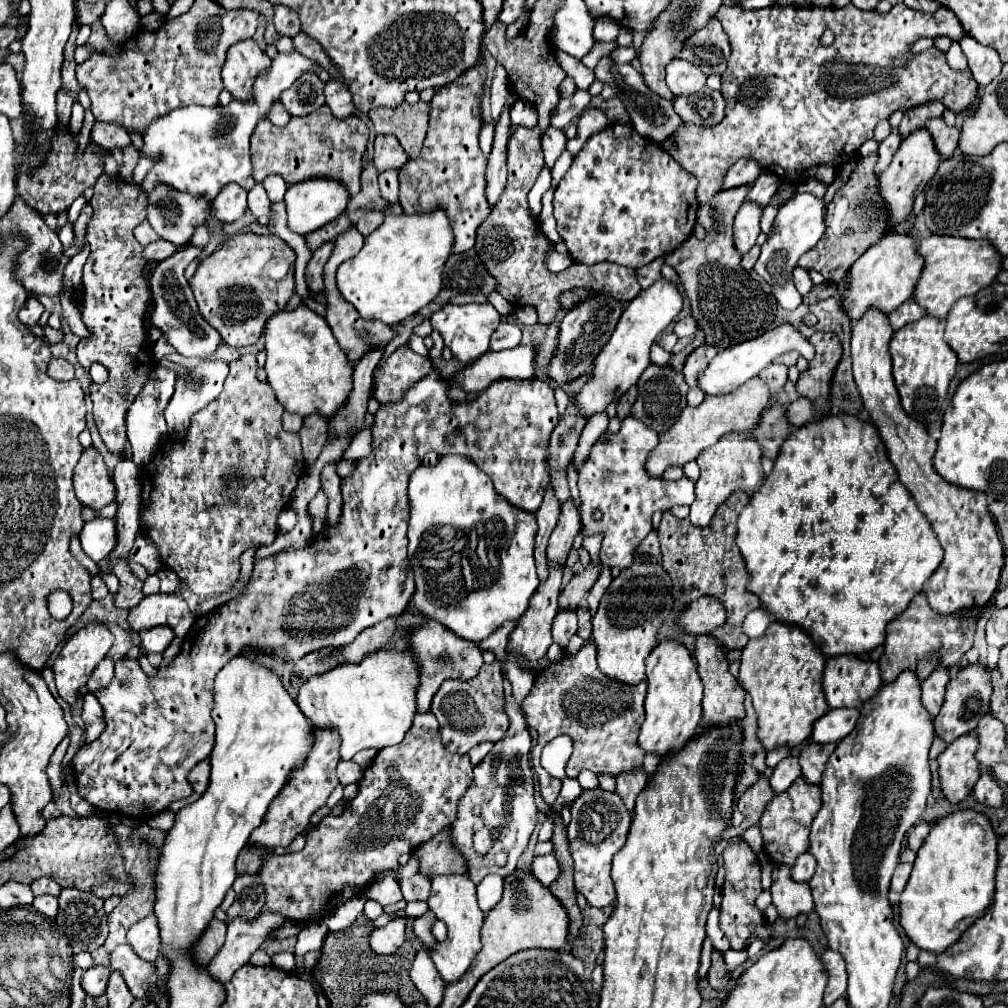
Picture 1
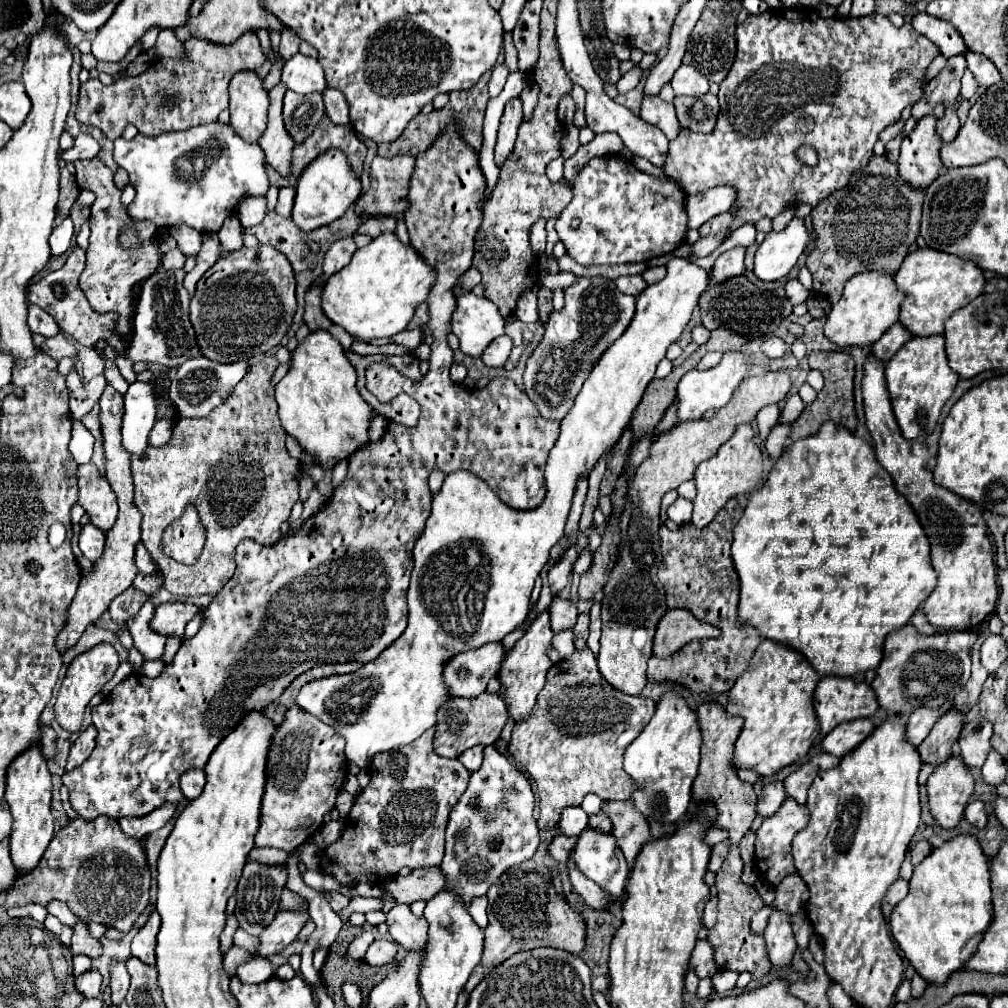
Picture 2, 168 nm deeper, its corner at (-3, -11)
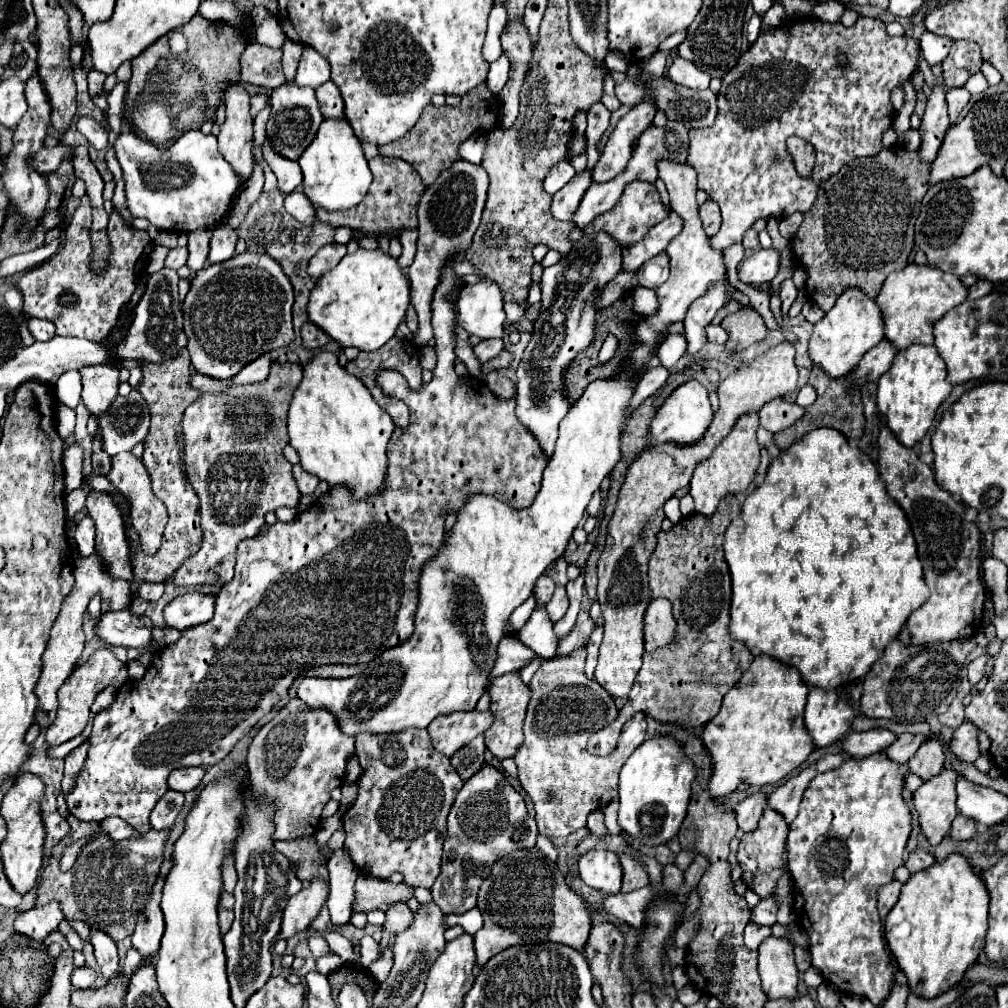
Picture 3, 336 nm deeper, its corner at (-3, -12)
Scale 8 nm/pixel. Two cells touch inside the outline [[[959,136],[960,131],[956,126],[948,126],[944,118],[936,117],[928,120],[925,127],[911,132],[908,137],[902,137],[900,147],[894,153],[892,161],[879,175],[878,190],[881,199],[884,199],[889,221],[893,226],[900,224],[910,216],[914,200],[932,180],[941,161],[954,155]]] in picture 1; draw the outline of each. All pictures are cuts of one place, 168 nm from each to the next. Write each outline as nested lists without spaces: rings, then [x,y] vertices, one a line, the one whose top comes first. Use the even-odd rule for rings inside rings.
[[[942,117],[928,120],[925,127],[930,131],[940,157],[943,159],[951,158],[957,149],[957,141],[960,136],[959,129],[956,126],[948,126]]]
[[[926,127],[911,132],[908,137],[902,137],[900,147],[894,153],[892,161],[879,175],[878,190],[881,199],[884,199],[889,221],[893,226],[900,224],[901,221],[905,221],[910,216],[914,200],[920,192],[925,190],[942,160],[943,158],[940,157],[936,145],[934,145],[934,139]]]

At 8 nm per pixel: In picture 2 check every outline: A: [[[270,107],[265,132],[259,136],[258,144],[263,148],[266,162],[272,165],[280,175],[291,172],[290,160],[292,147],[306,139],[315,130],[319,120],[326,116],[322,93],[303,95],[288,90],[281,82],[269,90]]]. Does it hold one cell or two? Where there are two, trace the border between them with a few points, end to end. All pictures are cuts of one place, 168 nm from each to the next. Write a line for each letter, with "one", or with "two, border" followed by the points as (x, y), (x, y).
A: two, border (287, 89), (282, 100), (282, 118), (288, 134), (296, 142)

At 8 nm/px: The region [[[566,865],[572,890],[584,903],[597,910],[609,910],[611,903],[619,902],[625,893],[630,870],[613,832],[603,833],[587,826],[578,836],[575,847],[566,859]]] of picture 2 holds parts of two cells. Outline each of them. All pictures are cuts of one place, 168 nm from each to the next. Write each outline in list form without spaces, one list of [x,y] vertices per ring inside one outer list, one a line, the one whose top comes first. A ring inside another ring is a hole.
[[[587,826],[578,836],[575,847],[571,854],[577,868],[583,872],[588,879],[597,883],[603,889],[604,894],[610,896],[612,902],[619,902],[625,893],[626,882],[630,873],[629,866],[625,860],[625,854],[619,848],[617,839],[613,832],[603,833],[599,829]]]
[[[570,853],[566,859],[568,879],[572,890],[583,899],[584,903],[594,907],[597,910],[609,910],[612,901],[610,896],[604,894],[603,889],[597,886],[597,883],[588,879],[587,876],[577,868]]]

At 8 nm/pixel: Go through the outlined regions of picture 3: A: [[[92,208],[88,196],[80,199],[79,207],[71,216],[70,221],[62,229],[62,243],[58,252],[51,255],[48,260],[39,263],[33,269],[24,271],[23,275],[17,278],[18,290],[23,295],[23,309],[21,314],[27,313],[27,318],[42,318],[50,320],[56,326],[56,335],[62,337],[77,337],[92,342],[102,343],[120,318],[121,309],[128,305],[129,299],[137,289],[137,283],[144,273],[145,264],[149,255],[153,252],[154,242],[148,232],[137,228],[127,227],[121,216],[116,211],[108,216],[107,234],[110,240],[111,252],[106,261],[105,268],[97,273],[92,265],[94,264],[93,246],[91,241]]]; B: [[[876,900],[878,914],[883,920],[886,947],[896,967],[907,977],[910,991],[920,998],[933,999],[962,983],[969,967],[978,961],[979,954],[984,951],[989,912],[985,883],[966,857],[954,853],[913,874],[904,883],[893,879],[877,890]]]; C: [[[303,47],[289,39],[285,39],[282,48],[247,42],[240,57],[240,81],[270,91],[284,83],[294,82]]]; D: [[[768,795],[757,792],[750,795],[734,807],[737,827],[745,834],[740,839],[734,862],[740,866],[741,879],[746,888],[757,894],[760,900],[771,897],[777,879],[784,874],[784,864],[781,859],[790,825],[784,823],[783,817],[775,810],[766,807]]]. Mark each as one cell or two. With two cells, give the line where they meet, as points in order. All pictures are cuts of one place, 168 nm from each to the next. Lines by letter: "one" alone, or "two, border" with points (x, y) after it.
A: one
B: two, border (903, 883), (898, 899), (884, 919)
C: two, border (282, 48), (281, 67), (287, 81)
D: two, border (765, 806), (755, 824), (755, 828), (745, 833)

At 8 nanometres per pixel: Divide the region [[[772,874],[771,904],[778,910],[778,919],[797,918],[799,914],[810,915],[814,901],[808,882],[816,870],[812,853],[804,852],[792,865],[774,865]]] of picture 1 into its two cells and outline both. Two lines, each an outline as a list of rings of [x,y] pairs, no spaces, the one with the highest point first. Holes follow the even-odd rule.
[[[804,852],[790,867],[790,876],[795,882],[808,883],[816,870],[816,859],[812,853]]]
[[[774,865],[772,874],[771,904],[778,910],[778,919],[797,918],[799,914],[810,915],[814,901],[808,883],[795,882],[790,876],[790,867]]]

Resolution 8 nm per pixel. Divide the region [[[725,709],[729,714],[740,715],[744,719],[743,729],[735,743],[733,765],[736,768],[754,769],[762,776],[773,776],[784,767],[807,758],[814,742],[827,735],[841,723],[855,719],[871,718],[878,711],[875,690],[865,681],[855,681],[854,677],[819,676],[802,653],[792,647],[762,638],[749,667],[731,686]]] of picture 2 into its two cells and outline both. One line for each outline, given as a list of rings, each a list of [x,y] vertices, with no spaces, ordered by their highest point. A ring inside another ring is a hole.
[[[762,638],[761,644],[752,655],[749,667],[728,691],[729,699],[725,709],[729,714],[740,715],[744,719],[743,729],[735,743],[734,767],[754,769],[758,775],[767,777],[807,758],[814,742],[821,739],[817,712],[813,706],[814,691],[820,679],[819,673],[802,653],[777,641]]]
[[[821,676],[819,684],[814,691],[813,706],[817,712],[820,736],[827,735],[841,723],[855,719],[871,718],[878,711],[875,690],[865,681],[855,681],[854,677],[846,676]]]

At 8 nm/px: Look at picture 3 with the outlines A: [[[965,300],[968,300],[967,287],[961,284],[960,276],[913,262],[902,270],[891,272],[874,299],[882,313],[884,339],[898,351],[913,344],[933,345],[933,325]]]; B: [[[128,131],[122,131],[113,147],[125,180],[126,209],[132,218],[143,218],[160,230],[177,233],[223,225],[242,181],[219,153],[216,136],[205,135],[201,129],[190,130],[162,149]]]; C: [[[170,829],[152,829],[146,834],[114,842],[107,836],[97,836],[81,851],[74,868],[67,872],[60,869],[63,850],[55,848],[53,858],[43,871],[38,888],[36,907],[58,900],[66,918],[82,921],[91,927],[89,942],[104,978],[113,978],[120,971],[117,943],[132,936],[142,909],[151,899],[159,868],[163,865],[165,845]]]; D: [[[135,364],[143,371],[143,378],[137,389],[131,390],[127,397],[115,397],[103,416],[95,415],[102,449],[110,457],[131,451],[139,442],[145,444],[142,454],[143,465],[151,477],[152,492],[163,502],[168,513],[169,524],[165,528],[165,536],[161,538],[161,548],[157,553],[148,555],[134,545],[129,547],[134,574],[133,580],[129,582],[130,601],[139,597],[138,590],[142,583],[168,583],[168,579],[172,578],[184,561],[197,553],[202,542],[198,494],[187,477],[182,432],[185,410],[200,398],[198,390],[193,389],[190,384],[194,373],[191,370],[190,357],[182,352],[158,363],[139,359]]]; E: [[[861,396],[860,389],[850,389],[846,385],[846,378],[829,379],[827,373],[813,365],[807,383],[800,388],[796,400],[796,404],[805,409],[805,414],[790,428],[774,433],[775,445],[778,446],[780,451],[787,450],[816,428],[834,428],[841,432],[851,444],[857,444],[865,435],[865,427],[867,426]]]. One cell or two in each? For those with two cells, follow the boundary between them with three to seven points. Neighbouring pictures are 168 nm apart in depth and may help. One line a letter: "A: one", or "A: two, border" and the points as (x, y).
A: one
B: one
C: two, border (91, 927), (93, 926), (104, 931), (116, 943)
D: two, border (137, 389), (146, 403), (149, 412), (148, 431), (142, 441)
E: two, border (807, 381), (814, 389), (816, 397), (804, 408)

